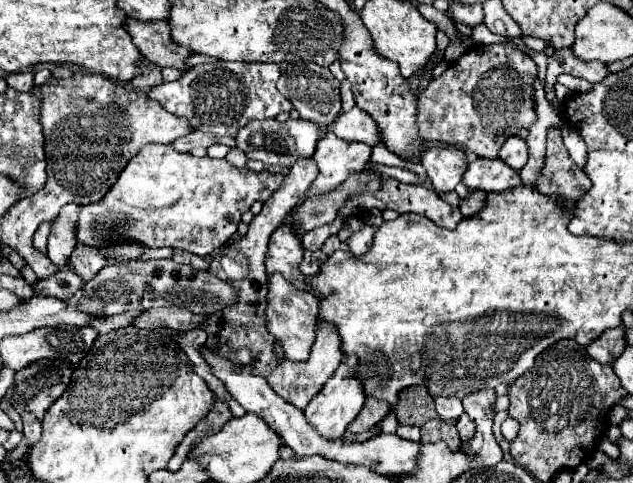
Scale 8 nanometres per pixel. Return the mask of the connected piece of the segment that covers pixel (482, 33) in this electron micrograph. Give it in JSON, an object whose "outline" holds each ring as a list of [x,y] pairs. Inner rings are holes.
{"outline":[[[477,25],[477,27],[473,27],[473,35],[471,35],[471,39],[473,39],[475,43],[479,43],[479,45],[483,45],[483,43],[509,43],[512,41],[509,37],[493,35],[485,25]]]}

